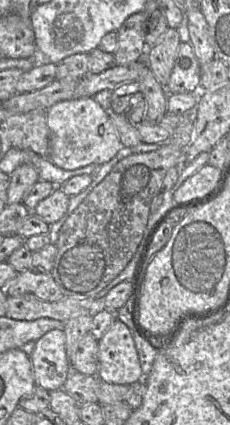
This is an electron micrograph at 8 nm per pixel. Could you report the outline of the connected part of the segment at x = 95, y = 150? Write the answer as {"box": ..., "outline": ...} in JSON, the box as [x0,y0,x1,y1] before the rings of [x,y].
{"box":[46,97,125,170],"outline":[[[92,97],[59,101],[46,110],[50,131],[49,159],[64,170],[75,170],[90,164],[103,164],[125,147],[120,142],[110,114]]]}

